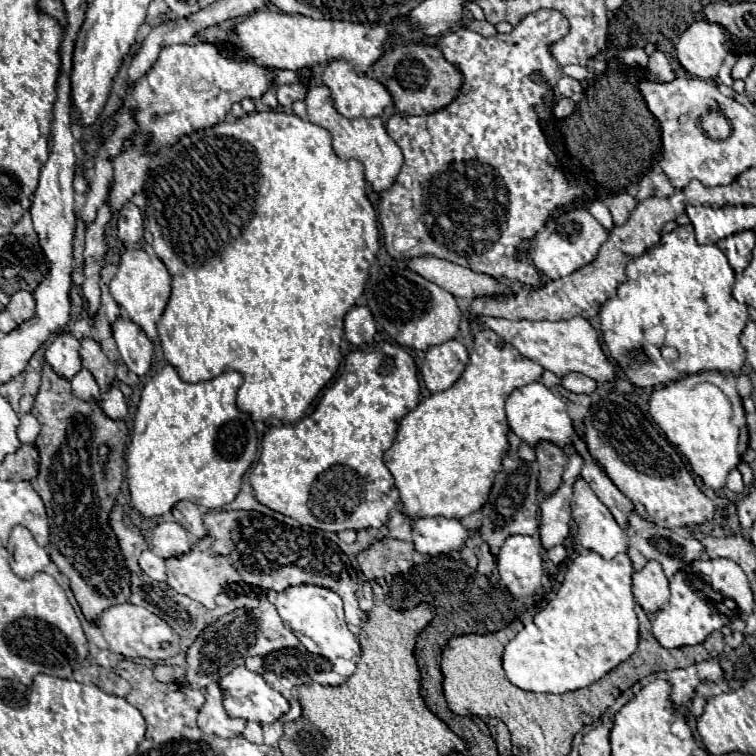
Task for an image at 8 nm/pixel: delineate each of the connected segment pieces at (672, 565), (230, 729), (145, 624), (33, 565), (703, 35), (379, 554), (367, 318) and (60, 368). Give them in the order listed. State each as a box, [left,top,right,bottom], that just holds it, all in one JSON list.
[[627,513,703,577],[199,683,245,737],[97,601,179,661],[7,525,51,579],[675,19,727,79],[359,539,415,577],[345,307,377,345],[45,333,81,379]]

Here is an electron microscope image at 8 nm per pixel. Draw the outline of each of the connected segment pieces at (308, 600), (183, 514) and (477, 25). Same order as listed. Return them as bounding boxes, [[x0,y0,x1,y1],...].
[[275,585,361,661],[173,503,207,539],[469,21,497,37]]

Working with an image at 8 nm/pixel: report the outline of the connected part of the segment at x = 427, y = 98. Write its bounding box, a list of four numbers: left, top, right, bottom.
[371,45,461,115]

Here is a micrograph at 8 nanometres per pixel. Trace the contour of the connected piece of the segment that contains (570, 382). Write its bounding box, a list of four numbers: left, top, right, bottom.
[563,373,597,393]

